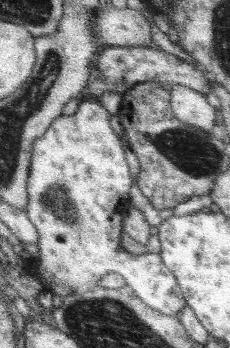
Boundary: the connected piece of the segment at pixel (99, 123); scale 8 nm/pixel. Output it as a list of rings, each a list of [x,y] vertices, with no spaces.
[[[92,95],[92,98],[80,100],[76,113],[62,116],[62,120],[58,120],[50,132],[45,132],[42,140],[38,140],[38,148],[34,148],[34,172],[29,172],[30,212],[25,213],[39,232],[35,243],[40,254],[38,258],[26,261],[26,268],[29,274],[49,278],[72,292],[94,290],[102,278],[114,272],[122,276],[125,284],[131,286],[150,308],[158,309],[166,316],[178,317],[187,302],[173,271],[165,265],[162,257],[152,252],[130,253],[120,246],[122,214],[130,204],[132,176],[120,138],[108,124],[108,112],[98,102],[90,100],[98,98]]]

